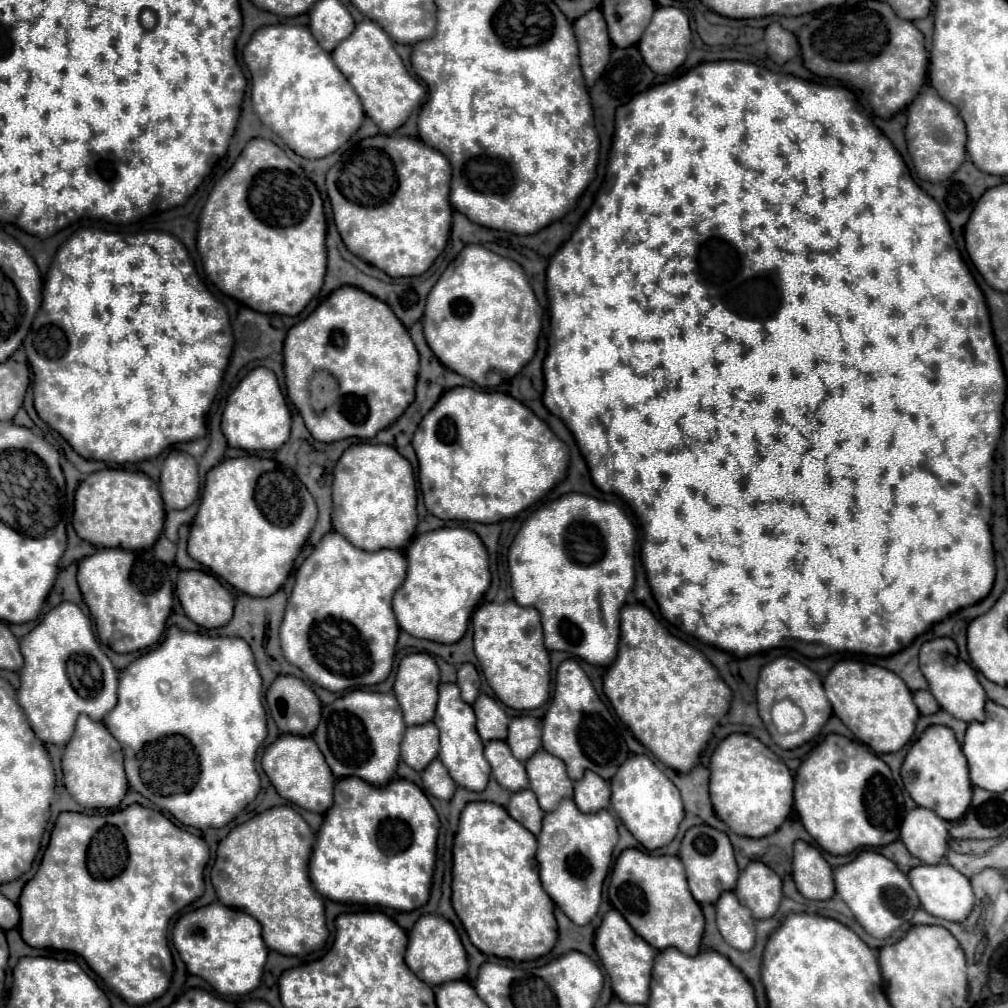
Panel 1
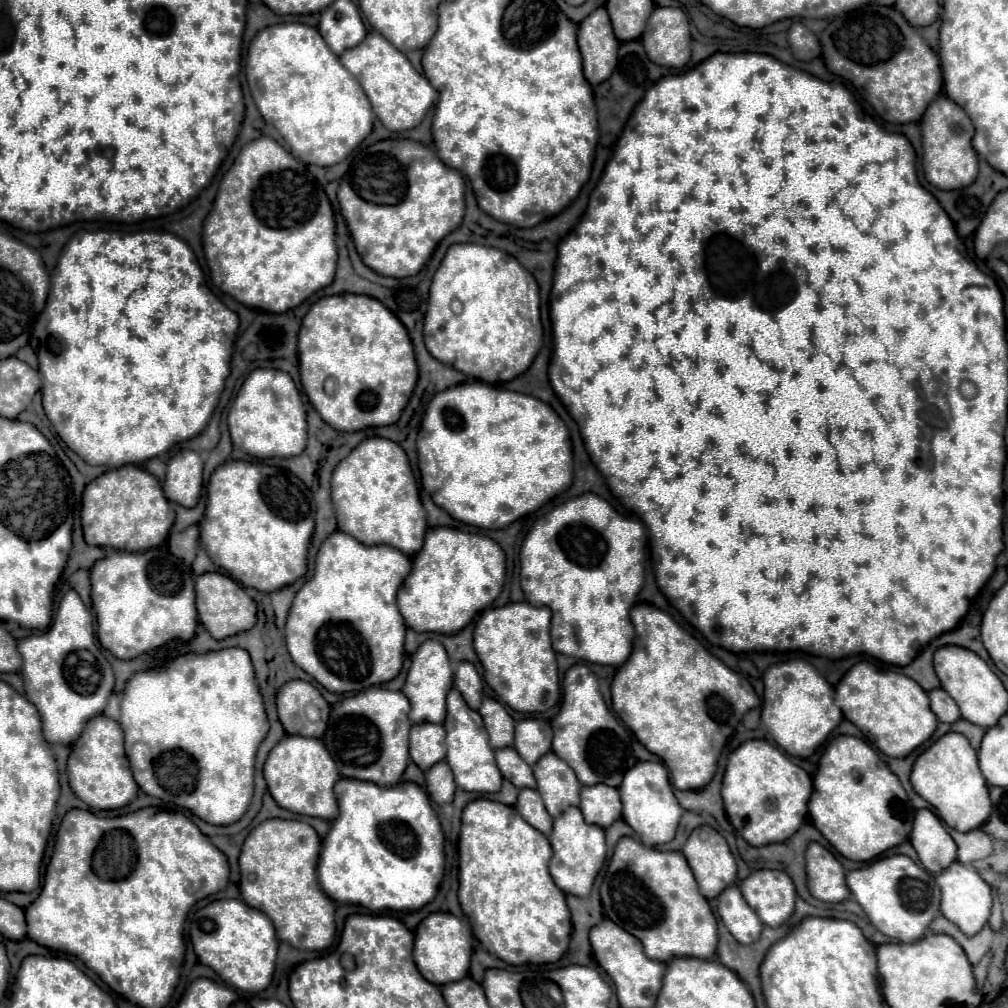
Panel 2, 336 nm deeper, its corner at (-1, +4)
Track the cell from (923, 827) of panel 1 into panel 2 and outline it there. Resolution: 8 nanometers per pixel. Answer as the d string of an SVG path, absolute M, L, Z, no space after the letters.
M930 810L916 812L910 842L924 868L932 874L940 874L940 870L946 870L952 862L956 862L956 844L940 818Z

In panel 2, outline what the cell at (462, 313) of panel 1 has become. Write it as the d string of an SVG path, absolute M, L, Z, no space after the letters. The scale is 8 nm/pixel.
M452 244L434 274L424 318L428 352L488 384L510 382L528 370L542 346L534 276L508 252L480 244Z

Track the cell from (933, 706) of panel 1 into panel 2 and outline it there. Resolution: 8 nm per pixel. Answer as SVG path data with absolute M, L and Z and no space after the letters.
M936 688L936 690L930 690L928 696L930 696L932 712L938 716L940 722L956 722L960 718L960 710L946 690Z

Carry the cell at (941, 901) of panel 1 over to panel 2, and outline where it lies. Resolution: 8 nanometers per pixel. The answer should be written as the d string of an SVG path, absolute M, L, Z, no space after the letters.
M954 862L952 866L948 866L948 870L944 870L942 874L936 876L936 884L942 890L940 912L952 924L956 924L966 936L980 932L984 928L984 924L988 922L990 912L992 912L992 888L980 878L976 868L964 866L962 862Z

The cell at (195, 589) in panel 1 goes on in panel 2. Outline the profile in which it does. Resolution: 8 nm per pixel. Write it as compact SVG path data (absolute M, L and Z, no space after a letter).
M210 572L210 574L202 574L196 578L196 608L198 608L202 626L216 640L234 636L238 632L246 632L256 624L254 600L246 594L246 590L240 584L236 584L232 578L220 572Z

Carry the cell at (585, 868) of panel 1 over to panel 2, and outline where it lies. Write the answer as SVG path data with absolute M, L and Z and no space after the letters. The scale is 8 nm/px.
M572 806L564 814L560 814L560 818L554 820L554 832L550 834L550 844L554 850L554 856L550 860L550 874L556 886L566 894L574 894L580 898L588 896L594 878L600 872L606 858L604 830L600 826L586 824L580 810Z

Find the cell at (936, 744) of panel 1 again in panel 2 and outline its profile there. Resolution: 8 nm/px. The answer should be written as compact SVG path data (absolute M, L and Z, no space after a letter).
M944 734L926 752L922 752L912 768L910 782L914 790L938 810L940 818L950 828L956 828L960 832L970 832L984 826L992 812L988 784L980 774L976 750L972 750L968 738L962 734Z

